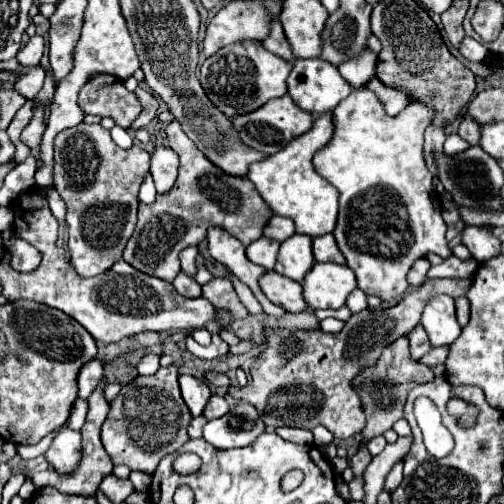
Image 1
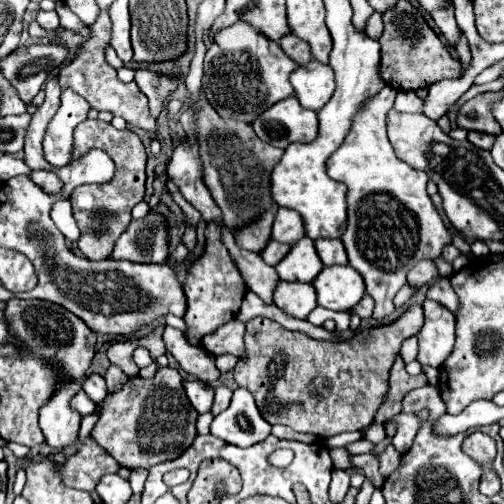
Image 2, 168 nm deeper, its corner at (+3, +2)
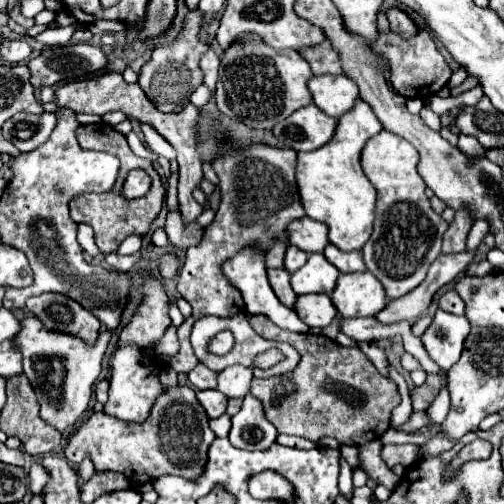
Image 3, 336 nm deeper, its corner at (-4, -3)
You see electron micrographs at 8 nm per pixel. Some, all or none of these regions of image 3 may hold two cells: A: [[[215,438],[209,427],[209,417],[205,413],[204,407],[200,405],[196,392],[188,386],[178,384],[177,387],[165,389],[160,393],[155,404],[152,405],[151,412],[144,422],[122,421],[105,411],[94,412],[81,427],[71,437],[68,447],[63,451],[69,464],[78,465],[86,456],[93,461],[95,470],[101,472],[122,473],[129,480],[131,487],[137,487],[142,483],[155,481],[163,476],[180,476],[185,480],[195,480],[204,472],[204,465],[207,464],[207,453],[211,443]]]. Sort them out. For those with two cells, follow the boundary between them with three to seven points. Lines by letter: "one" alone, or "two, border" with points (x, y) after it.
A: one

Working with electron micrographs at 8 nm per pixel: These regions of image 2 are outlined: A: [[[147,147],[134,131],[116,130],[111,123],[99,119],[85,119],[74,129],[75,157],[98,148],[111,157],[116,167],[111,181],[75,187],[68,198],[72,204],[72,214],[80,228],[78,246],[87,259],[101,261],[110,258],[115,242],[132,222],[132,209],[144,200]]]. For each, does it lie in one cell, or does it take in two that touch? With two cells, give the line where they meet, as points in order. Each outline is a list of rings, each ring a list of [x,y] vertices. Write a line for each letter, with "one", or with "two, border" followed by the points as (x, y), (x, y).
A: one

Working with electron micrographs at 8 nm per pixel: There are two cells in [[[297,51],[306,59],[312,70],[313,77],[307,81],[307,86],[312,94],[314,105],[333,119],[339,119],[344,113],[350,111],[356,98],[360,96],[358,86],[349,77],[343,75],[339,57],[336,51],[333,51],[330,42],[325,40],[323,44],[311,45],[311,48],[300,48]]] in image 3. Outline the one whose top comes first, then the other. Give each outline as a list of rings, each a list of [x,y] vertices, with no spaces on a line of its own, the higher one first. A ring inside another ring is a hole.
[[[328,40],[323,44],[311,45],[311,48],[300,48],[297,51],[309,63],[313,75],[343,74],[339,57]]]
[[[343,74],[313,75],[307,86],[314,105],[333,119],[339,119],[350,111],[360,96],[356,83]]]

